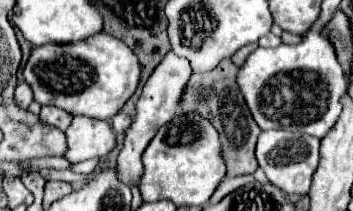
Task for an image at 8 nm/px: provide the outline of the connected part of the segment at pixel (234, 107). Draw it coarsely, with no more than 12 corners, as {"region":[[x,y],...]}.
{"region":[[222,59],[192,73],[178,115],[200,113],[220,133],[226,177],[258,169],[254,123]]}

